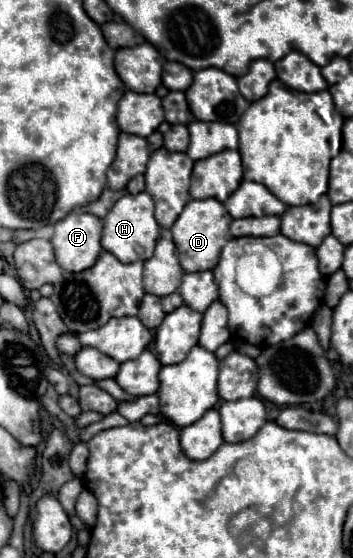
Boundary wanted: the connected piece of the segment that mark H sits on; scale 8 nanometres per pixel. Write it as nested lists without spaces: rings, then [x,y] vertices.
[[[146,192],[124,194],[104,218],[102,246],[106,252],[114,254],[120,262],[136,262],[150,258],[158,236],[160,236],[160,226],[154,218],[154,200]]]

